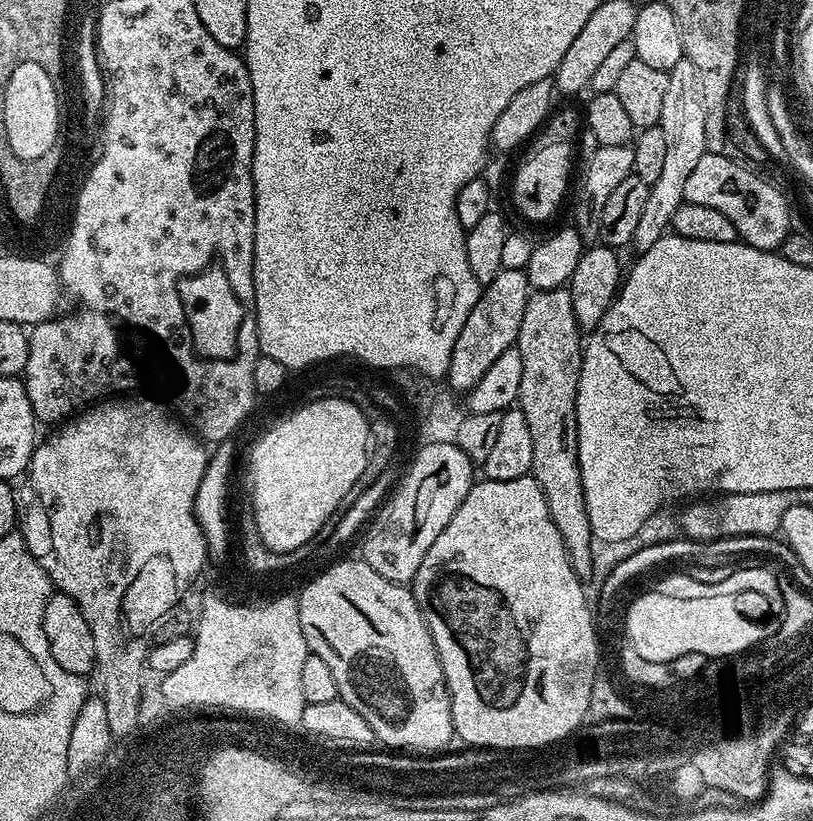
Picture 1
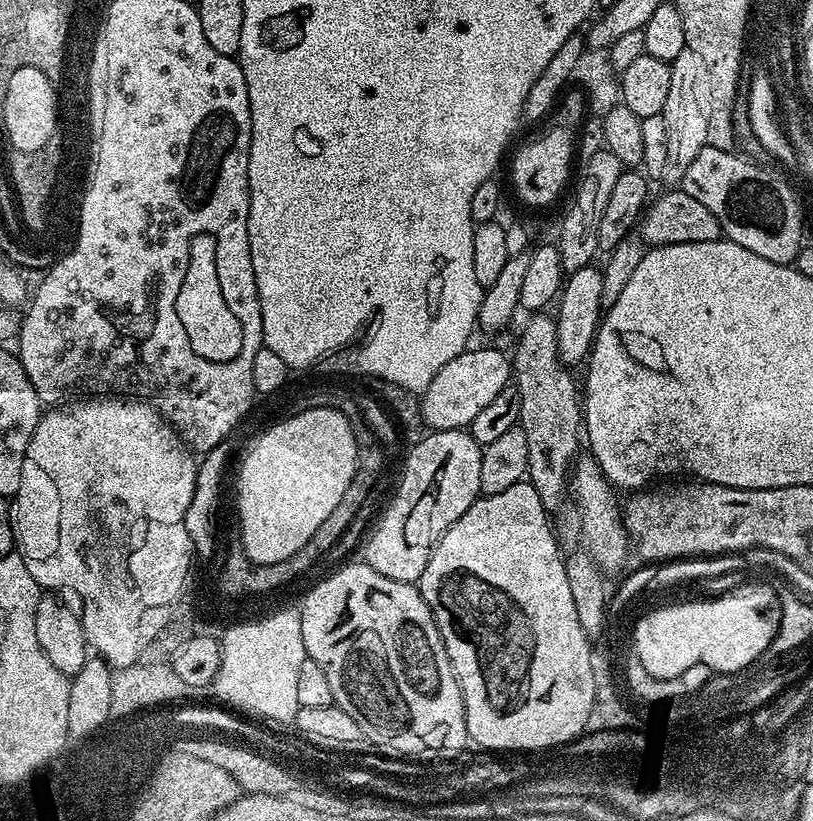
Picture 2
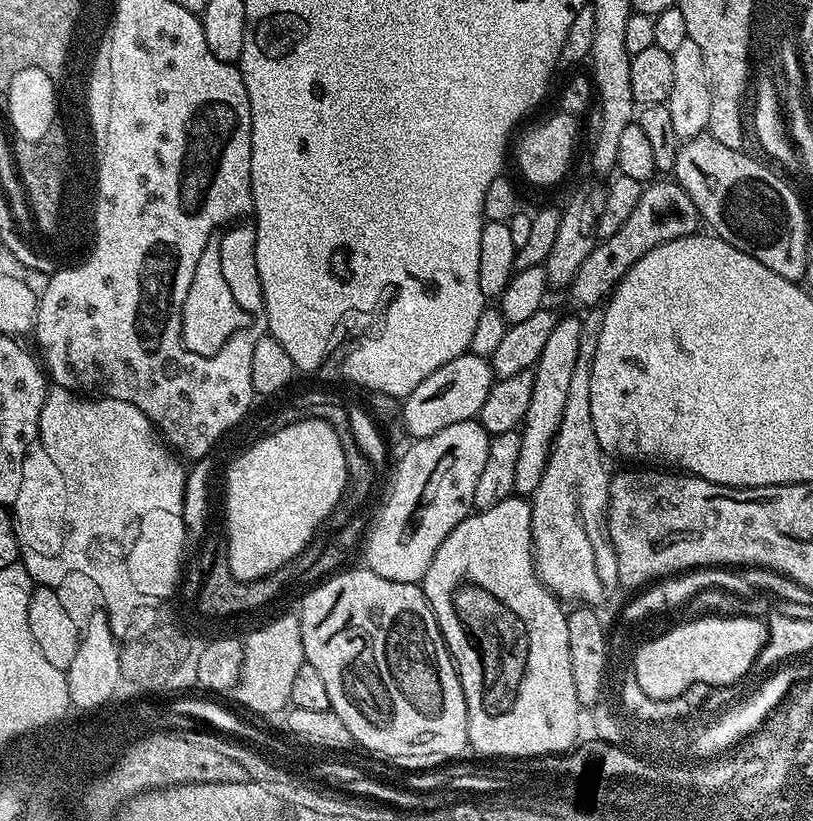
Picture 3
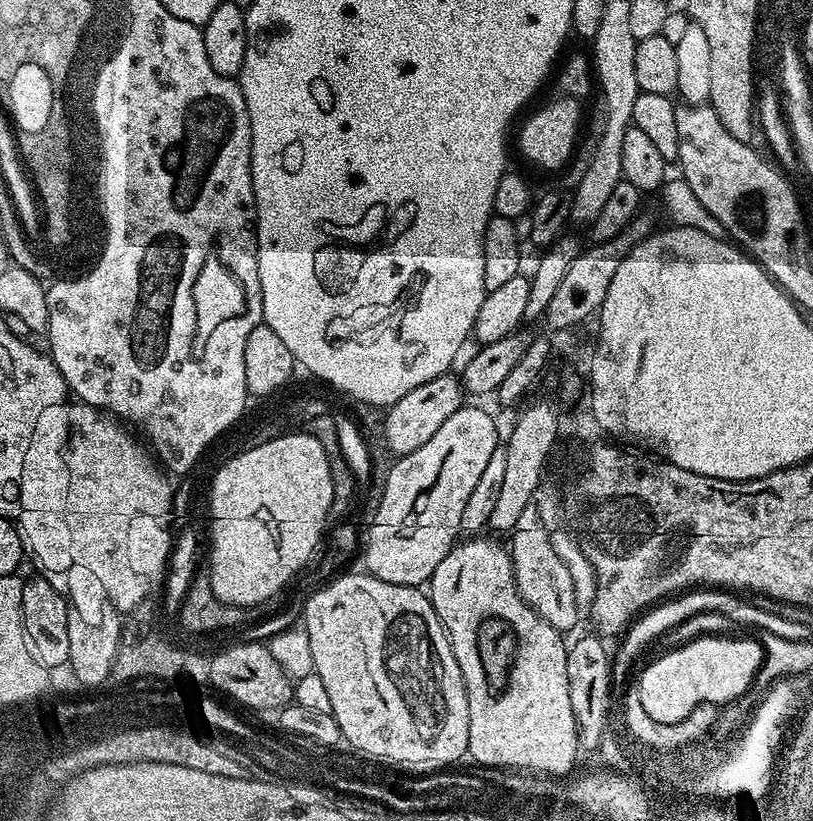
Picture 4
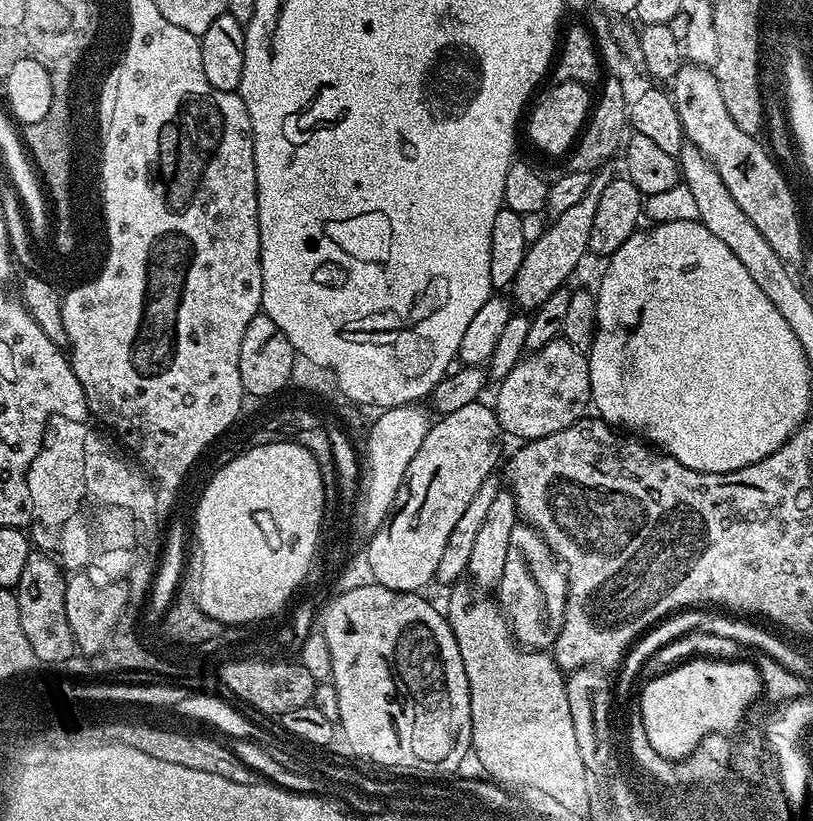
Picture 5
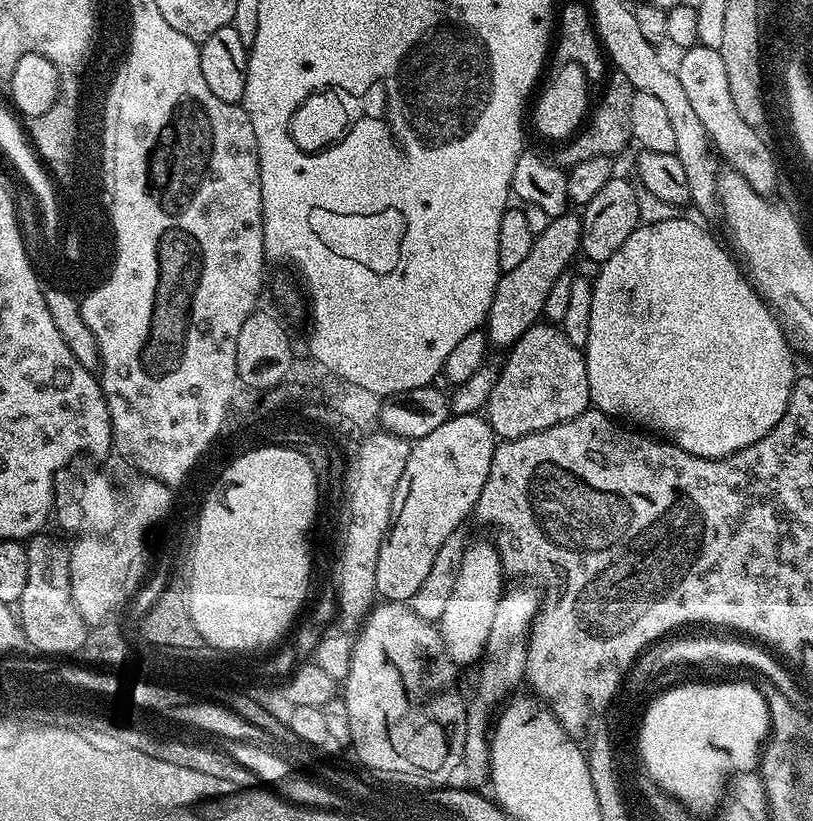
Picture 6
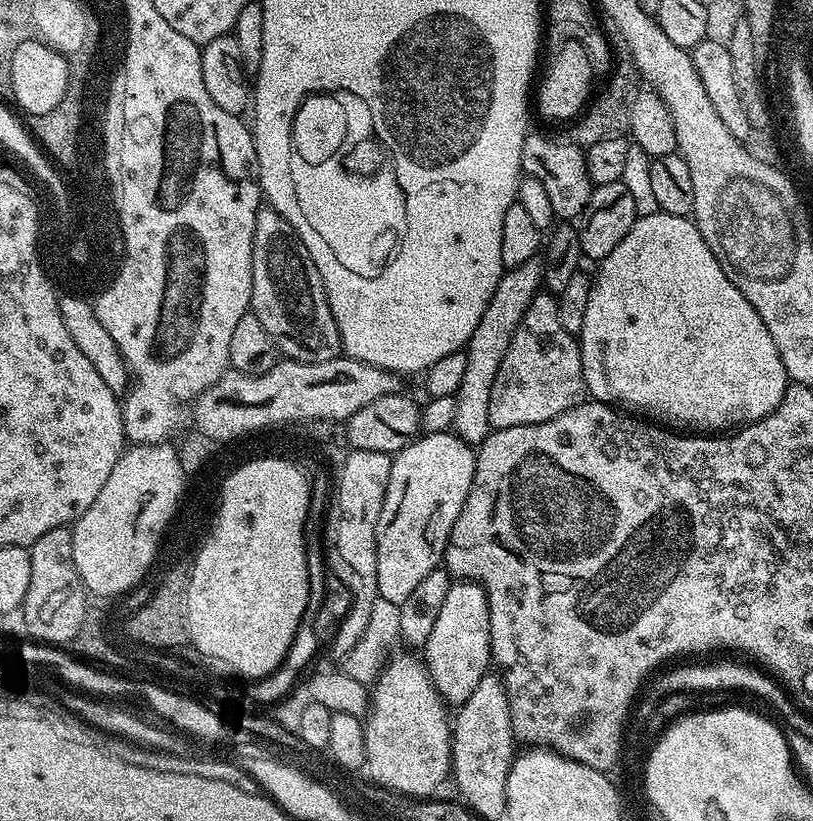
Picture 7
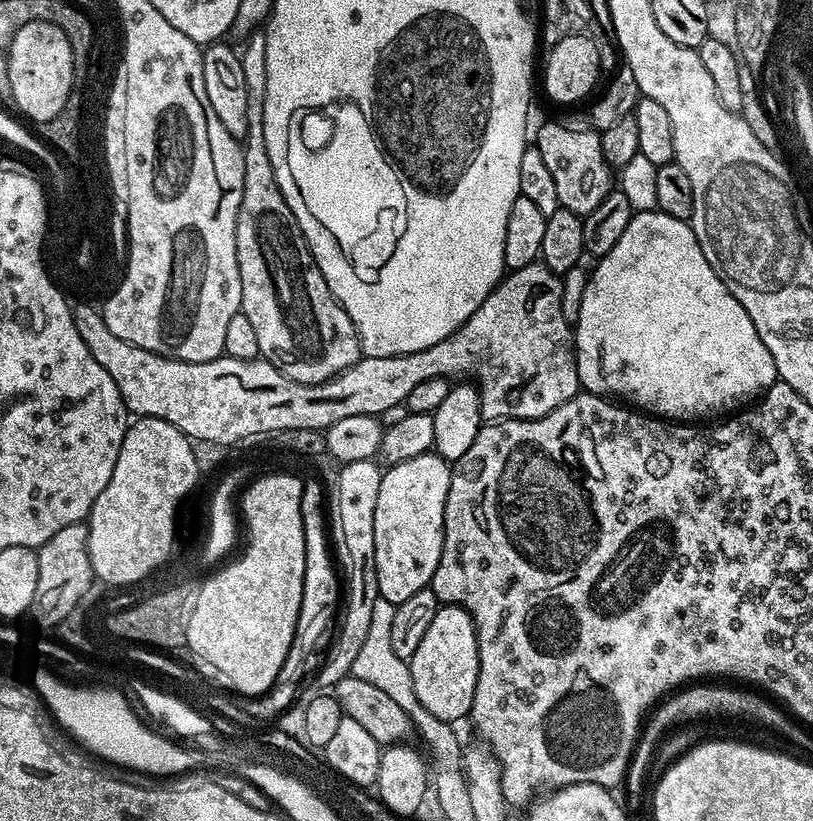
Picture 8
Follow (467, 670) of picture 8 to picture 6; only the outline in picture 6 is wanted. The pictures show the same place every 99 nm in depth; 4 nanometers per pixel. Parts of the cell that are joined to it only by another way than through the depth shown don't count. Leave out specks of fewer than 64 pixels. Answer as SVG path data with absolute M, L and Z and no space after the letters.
M473 539L464 551L462 566L458 566L454 590L448 599L446 611L442 613L442 618L438 622L440 637L446 646L448 656L457 666L472 663L475 665L483 657L484 647L490 638L490 622L494 622L498 602L506 591L506 573L498 550L487 539L485 540Z

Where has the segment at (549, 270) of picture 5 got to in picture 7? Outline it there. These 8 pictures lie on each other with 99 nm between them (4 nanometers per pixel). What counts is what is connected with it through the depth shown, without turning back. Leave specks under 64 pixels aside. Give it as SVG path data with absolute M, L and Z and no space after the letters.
M543 259L522 262L522 266L507 269L486 306L486 314L482 314L482 322L474 326L474 334L466 345L466 374L462 374L462 386L455 395L456 409L451 427L451 431L468 444L479 446L493 431L490 422L490 390L494 386L494 378L498 378L498 366L502 366L502 358L506 350L510 350L510 342L520 329L522 318L536 293L541 291L543 283Z

